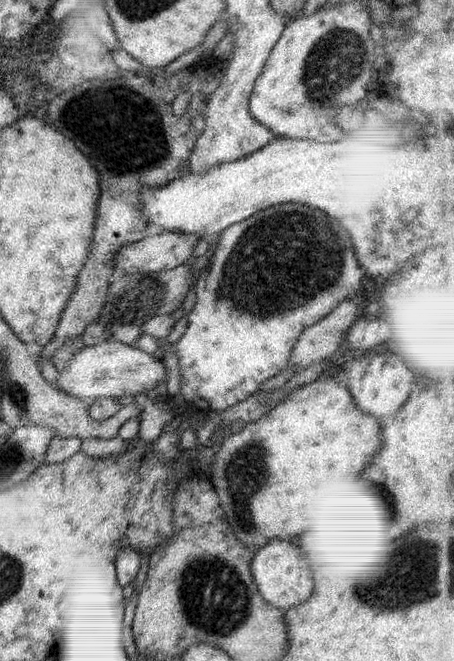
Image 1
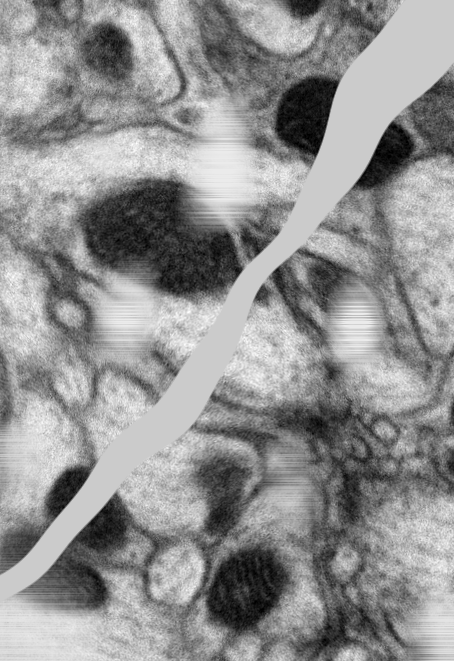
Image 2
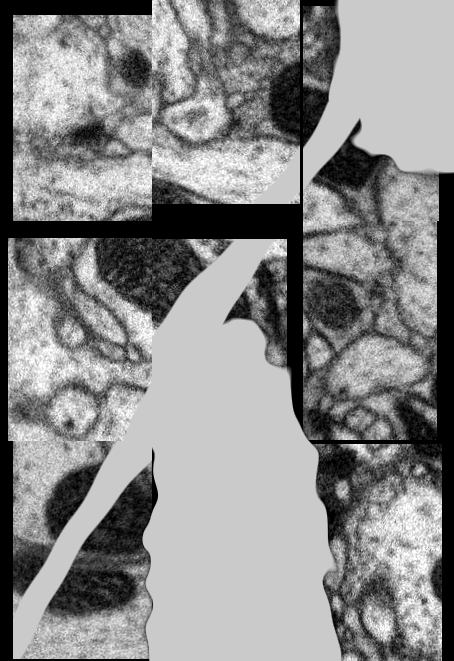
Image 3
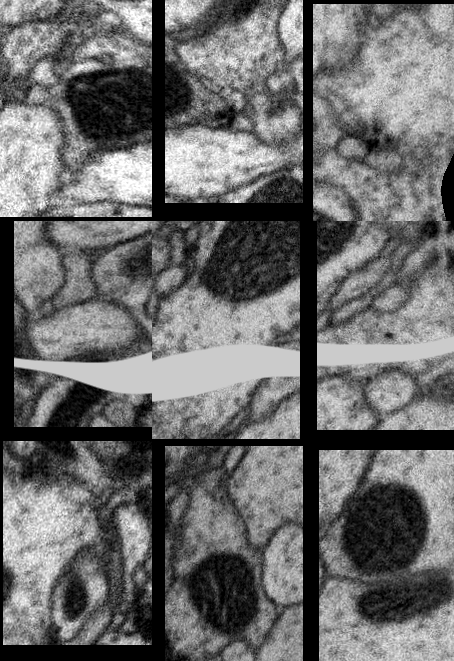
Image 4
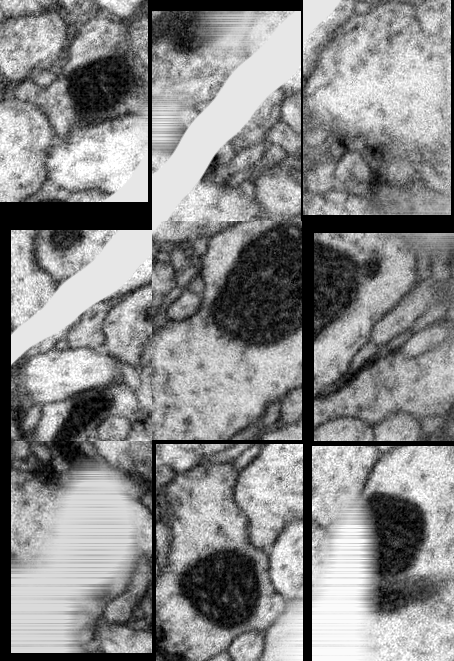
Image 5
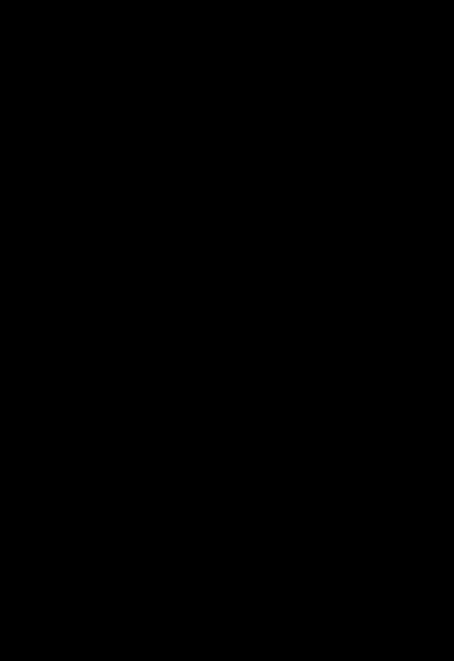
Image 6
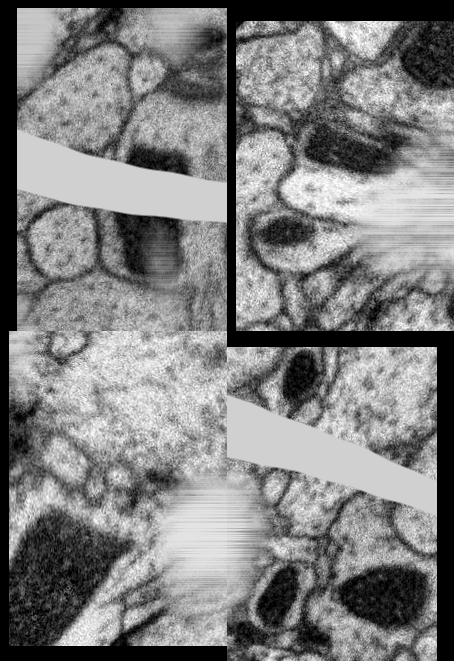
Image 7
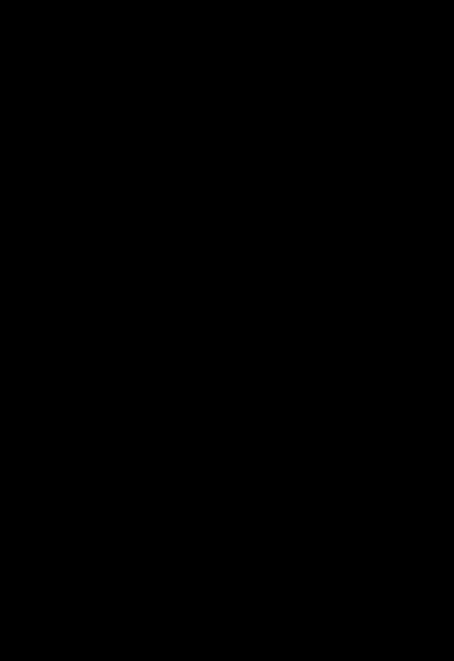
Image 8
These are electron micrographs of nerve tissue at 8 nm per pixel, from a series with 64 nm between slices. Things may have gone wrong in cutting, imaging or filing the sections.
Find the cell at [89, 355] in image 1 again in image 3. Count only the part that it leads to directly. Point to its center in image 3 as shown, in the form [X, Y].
[370, 365]

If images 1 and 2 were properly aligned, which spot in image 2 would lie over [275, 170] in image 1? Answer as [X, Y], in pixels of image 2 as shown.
[162, 150]

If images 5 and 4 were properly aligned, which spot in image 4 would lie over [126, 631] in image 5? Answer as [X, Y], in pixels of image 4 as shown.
[106, 635]

